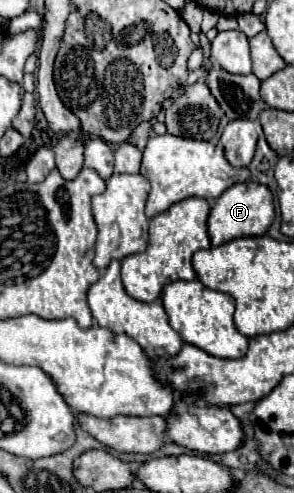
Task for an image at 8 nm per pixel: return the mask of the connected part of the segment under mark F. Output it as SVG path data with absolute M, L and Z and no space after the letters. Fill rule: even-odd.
M245 181L245 183L235 183L229 187L221 197L215 199L211 213L209 213L209 237L211 245L219 247L231 239L239 237L257 237L265 235L269 225L275 219L275 209L273 209L273 195L265 185L259 185L255 181Z

